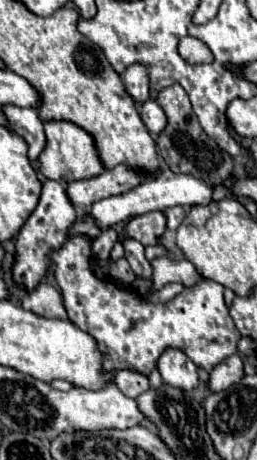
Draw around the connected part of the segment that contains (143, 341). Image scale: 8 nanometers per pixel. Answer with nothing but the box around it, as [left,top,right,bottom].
[50,240,240,376]

